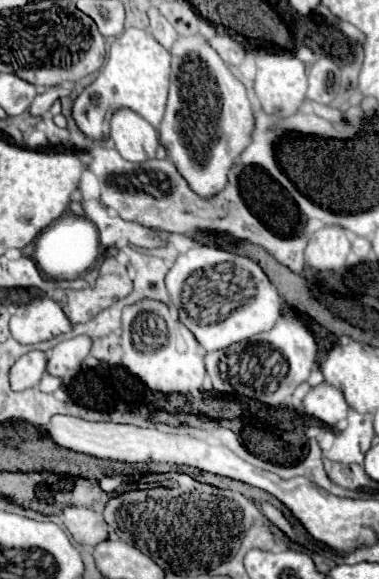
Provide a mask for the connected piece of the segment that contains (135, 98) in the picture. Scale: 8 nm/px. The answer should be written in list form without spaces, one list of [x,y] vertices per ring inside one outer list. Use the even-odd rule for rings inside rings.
[[[135,27],[125,29],[113,41],[109,59],[99,77],[75,99],[73,119],[77,121],[77,127],[91,139],[105,139],[109,135],[109,115],[113,115],[117,107],[127,107],[139,113],[157,129],[167,103],[169,63],[169,51],[161,43],[157,43],[147,31]]]

